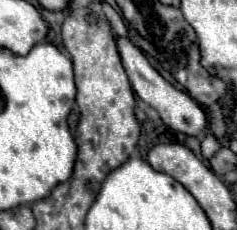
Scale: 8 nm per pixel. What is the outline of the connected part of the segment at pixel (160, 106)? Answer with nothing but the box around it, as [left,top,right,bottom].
[117,36,207,136]

